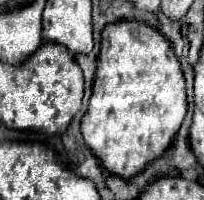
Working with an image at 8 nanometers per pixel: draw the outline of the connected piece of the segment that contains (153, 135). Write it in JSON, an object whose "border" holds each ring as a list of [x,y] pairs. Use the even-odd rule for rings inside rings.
{"border":[[[120,21],[104,27],[94,89],[88,113],[82,117],[80,125],[86,145],[98,157],[102,167],[122,179],[132,179],[134,175],[144,171],[148,163],[162,157],[164,151],[172,145],[184,121],[186,109],[186,85],[180,61],[176,59],[176,55],[172,55],[172,45],[160,35],[160,31],[136,21]]]}

